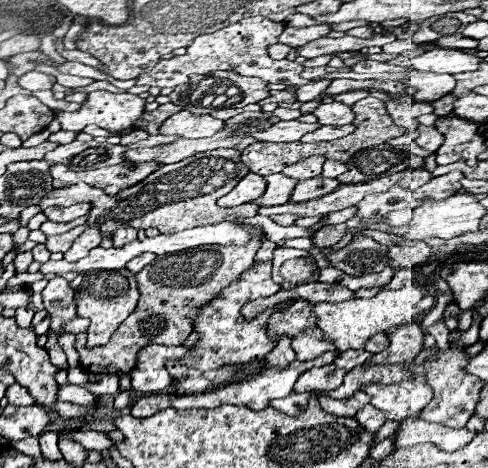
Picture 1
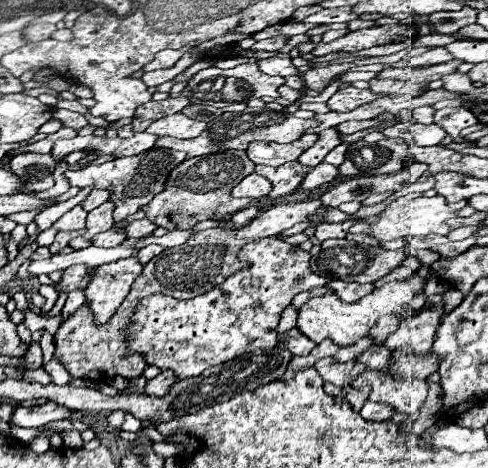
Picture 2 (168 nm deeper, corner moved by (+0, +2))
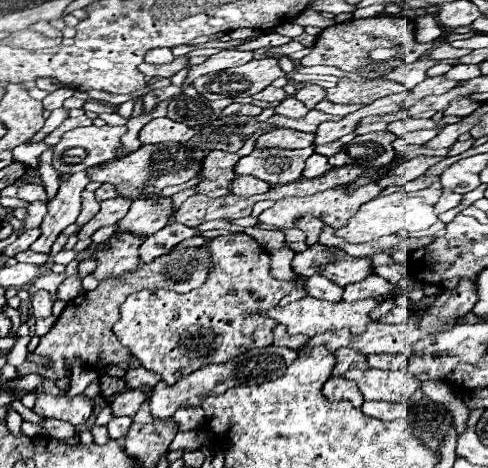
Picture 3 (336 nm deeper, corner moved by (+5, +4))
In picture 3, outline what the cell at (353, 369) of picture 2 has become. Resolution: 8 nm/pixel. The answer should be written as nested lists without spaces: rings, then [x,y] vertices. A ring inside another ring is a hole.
[[[340,348],[334,352],[336,354],[336,368],[334,368],[334,376],[342,376],[346,370],[350,368],[360,368],[366,370],[368,362],[366,356],[354,348]]]

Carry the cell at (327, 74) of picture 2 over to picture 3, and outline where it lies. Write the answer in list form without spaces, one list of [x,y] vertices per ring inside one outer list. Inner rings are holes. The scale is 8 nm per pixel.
[[[306,84],[302,86],[296,94],[294,94],[308,110],[312,110],[320,100],[326,98],[326,90],[322,86],[316,86],[316,84]]]

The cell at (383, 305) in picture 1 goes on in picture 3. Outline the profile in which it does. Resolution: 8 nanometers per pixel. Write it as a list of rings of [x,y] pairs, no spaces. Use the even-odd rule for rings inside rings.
[[[306,296],[306,298],[300,298],[288,306],[276,306],[276,308],[270,308],[266,312],[262,312],[264,316],[276,320],[278,324],[284,324],[288,334],[290,336],[296,336],[296,334],[304,334],[308,338],[316,336],[316,334],[322,334],[326,330],[340,330],[340,328],[348,328],[352,334],[360,334],[364,332],[366,324],[370,322],[370,310],[378,306],[378,300],[374,298],[366,298],[366,300],[360,300],[360,302],[322,302],[318,298],[312,298],[312,296]]]

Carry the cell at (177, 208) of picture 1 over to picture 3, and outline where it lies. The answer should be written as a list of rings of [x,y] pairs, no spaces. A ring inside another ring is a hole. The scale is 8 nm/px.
[[[257,130],[246,142],[244,146],[230,154],[230,152],[222,152],[222,150],[214,150],[210,152],[206,158],[204,158],[204,168],[200,172],[200,176],[204,176],[204,180],[198,184],[200,192],[206,194],[206,196],[212,196],[212,198],[220,198],[220,196],[226,196],[228,190],[230,190],[230,182],[236,178],[234,174],[234,164],[236,160],[248,152],[254,150],[254,144],[256,144],[256,138],[265,134],[268,130]]]

